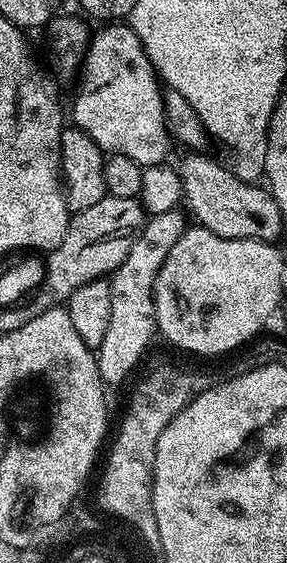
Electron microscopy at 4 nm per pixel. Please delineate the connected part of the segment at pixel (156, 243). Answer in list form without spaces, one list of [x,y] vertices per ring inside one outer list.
[[[176,210],[150,217],[143,225],[143,233],[133,242],[133,250],[125,254],[125,262],[116,272],[110,273],[113,310],[109,317],[109,330],[97,350],[99,376],[104,385],[119,384],[139,364],[147,352],[151,339],[156,339],[155,283],[157,274],[173,250],[173,242],[189,227],[189,220],[182,211]]]

